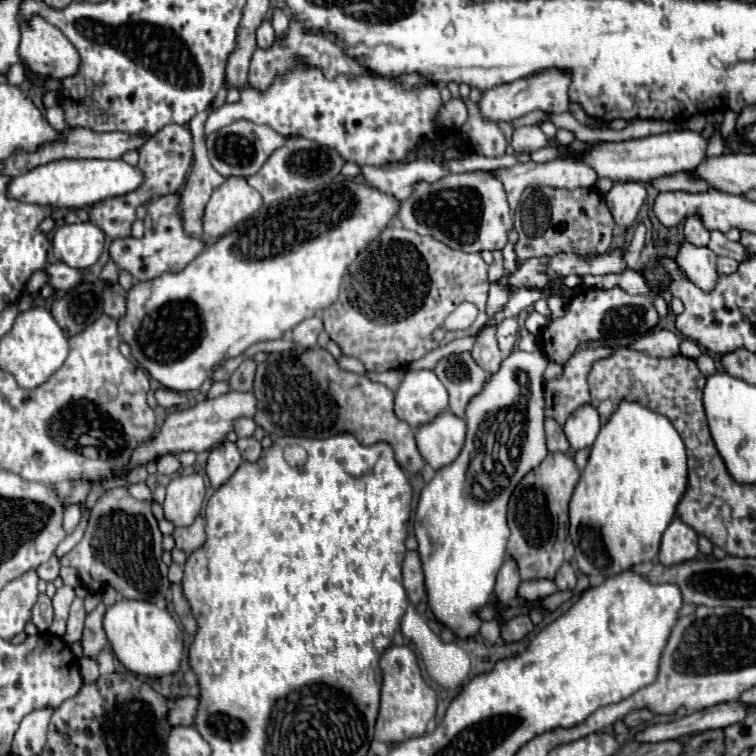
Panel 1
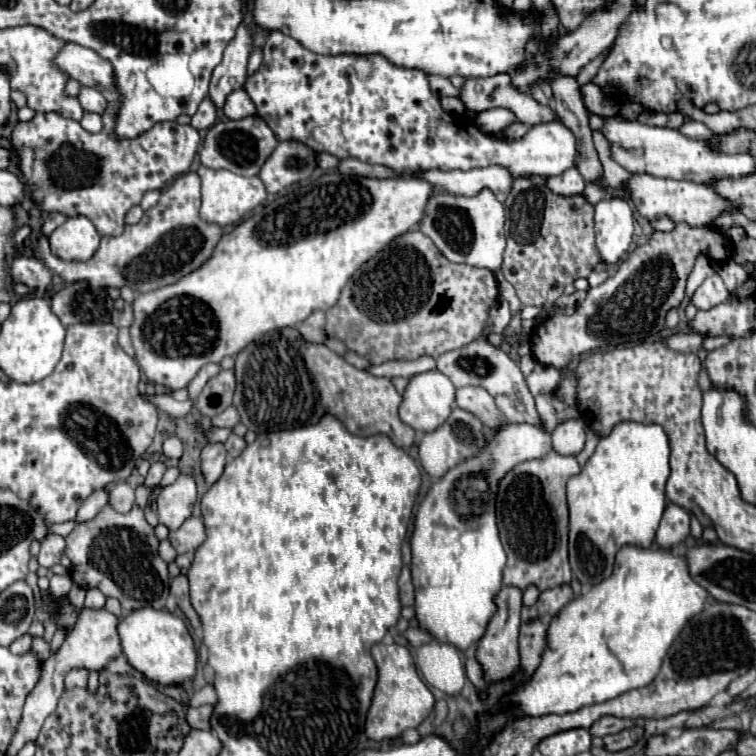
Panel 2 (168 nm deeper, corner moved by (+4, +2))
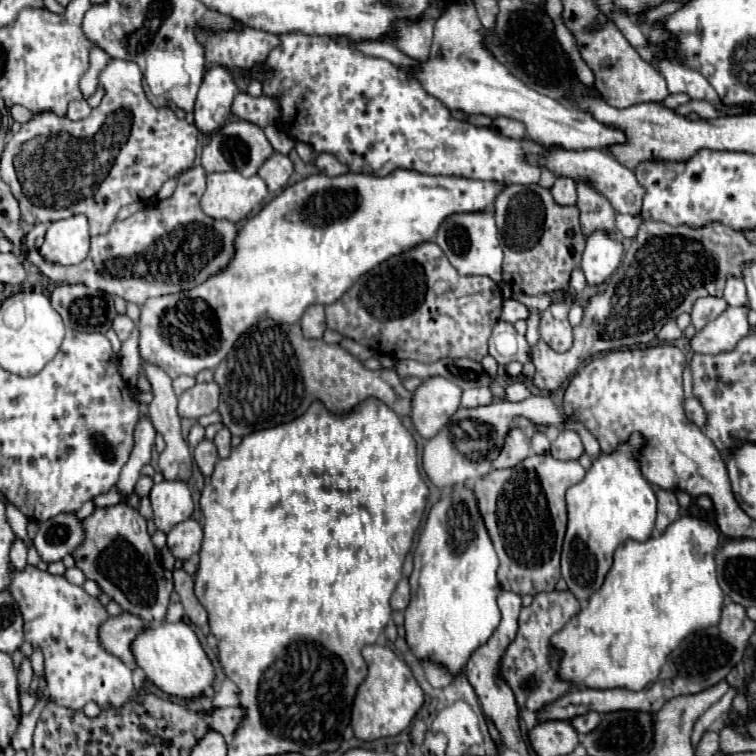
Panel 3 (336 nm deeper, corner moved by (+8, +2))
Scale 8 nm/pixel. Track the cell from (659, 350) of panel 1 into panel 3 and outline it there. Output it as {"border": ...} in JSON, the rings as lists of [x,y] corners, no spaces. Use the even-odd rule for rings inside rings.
{"border":[[[729,306],[719,318],[709,322],[691,338],[691,350],[701,354],[717,354],[731,350],[743,336],[749,334],[749,310],[749,306]]]}

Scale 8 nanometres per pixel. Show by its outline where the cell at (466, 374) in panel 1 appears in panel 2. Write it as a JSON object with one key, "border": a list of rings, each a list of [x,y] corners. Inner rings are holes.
{"border":[[[473,386],[457,388],[455,402],[459,408],[475,414],[485,426],[489,426],[495,432],[499,432],[505,426],[495,400],[483,388],[473,388]]]}

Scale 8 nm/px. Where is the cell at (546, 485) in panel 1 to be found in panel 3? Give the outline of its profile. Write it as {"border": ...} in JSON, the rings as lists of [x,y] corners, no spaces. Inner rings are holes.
{"border":[[[551,454],[529,456],[511,470],[491,470],[475,482],[475,496],[499,556],[497,580],[503,590],[519,596],[555,590],[561,578],[559,556],[567,528],[565,490],[585,476],[577,460],[557,460]]]}

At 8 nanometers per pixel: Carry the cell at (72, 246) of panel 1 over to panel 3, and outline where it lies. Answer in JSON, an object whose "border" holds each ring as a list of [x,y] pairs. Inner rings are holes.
{"border":[[[75,214],[65,220],[51,222],[41,246],[41,254],[55,264],[79,264],[89,254],[87,216]]]}

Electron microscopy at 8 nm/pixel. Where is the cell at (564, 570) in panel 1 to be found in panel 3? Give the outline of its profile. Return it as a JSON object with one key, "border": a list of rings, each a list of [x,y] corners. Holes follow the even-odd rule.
{"border":[[[541,592],[533,598],[533,604],[521,610],[519,616],[519,632],[517,638],[509,644],[505,656],[503,656],[503,670],[501,676],[507,680],[511,690],[515,692],[515,698],[519,704],[525,704],[527,710],[537,712],[545,704],[555,702],[559,696],[563,696],[571,684],[561,682],[557,678],[557,662],[559,654],[549,646],[549,640],[555,632],[559,632],[571,616],[575,616],[581,610],[577,598],[569,592]]]}

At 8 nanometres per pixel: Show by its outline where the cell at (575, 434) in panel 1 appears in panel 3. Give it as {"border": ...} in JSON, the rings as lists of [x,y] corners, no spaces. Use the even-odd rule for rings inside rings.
{"border":[[[563,428],[551,444],[551,454],[559,460],[577,460],[583,454],[583,444],[577,432]]]}

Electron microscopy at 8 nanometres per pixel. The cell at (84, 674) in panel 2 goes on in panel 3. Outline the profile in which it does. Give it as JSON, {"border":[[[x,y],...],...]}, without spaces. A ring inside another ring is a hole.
{"border":[[[27,566],[23,572],[13,570],[9,592],[21,608],[25,640],[43,650],[47,692],[53,702],[81,710],[91,700],[99,702],[101,708],[121,706],[131,700],[137,692],[131,670],[99,644],[97,628],[109,614],[97,598],[91,598],[81,586],[69,584],[63,576],[51,576],[35,566]]]}

